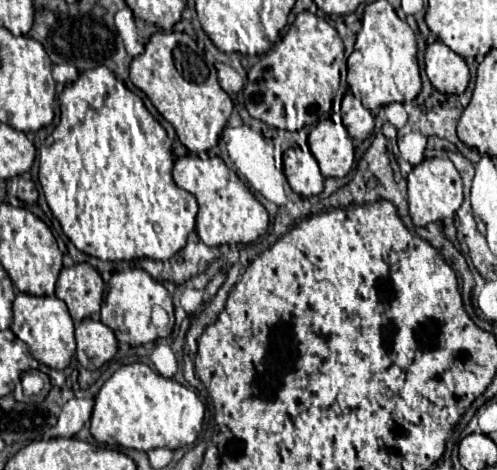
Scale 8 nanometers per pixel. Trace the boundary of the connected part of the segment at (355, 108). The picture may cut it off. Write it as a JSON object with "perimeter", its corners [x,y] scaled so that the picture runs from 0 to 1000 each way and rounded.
{"perimeter":[[[696,198],[686,221],[688,257],[708,298],[728,302],[751,283],[755,251],[726,213]]]}

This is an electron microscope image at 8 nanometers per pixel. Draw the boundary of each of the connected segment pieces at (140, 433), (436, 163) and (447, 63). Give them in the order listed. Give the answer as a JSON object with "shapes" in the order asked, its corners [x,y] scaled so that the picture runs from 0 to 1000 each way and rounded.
{"shapes":[[[[270,770],[241,779],[201,826],[185,872],[185,928],[221,949],[310,957],[310,953],[366,953],[386,949],[406,915],[410,860],[402,847],[362,813],[330,804],[298,774]]],[[[861,336],[833,353],[821,370],[821,434],[825,460],[837,481],[857,481],[889,464],[909,464],[930,434],[930,379],[901,336]]],[[[877,85],[861,98],[857,119],[857,157],[869,183],[893,200],[930,200],[946,174],[946,149],[930,119],[909,111],[893,89]]]]}

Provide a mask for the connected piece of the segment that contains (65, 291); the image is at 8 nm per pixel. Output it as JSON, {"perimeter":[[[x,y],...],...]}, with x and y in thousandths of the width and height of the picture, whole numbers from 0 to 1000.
{"perimeter":[[[181,562],[125,570],[113,600],[113,630],[133,643],[141,672],[161,685],[201,660],[209,596]]]}

